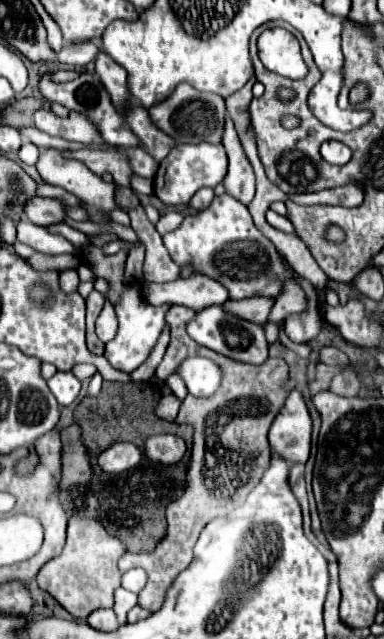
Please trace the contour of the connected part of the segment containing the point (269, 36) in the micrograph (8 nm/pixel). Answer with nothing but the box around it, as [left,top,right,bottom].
[258,27,308,79]

